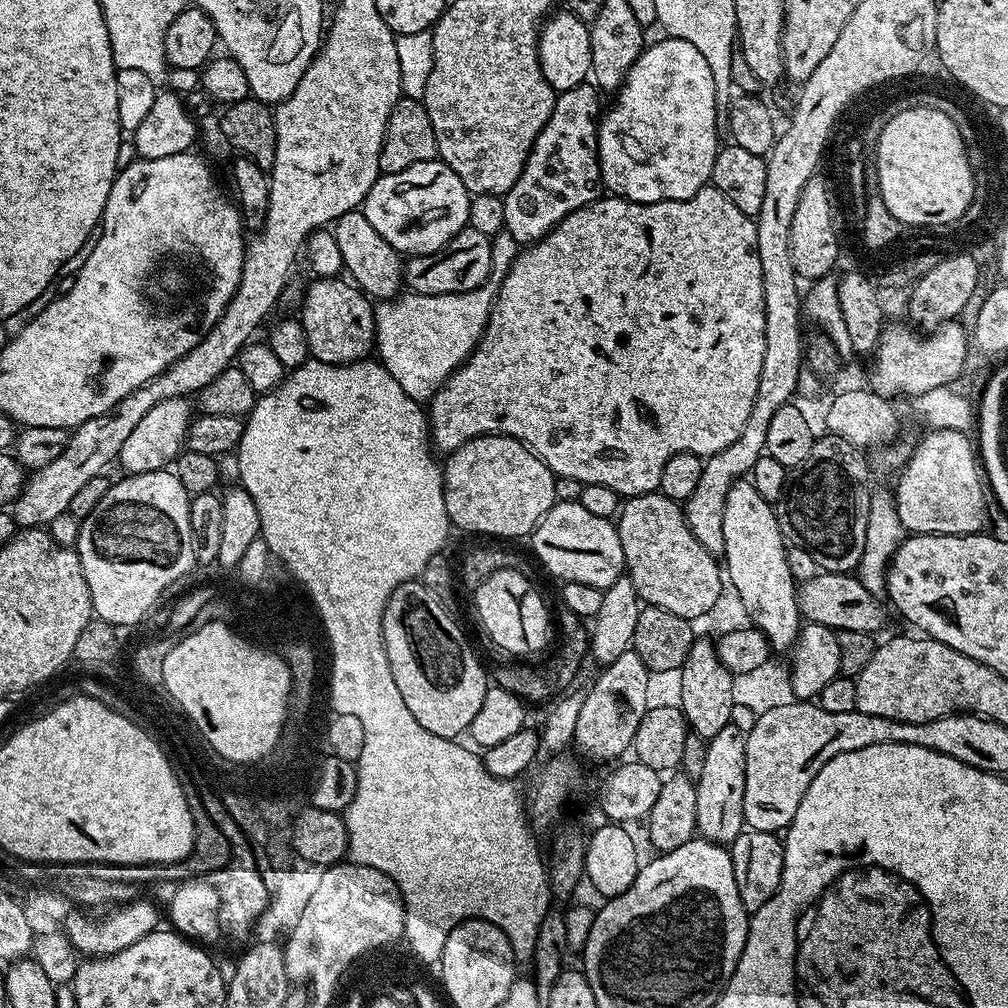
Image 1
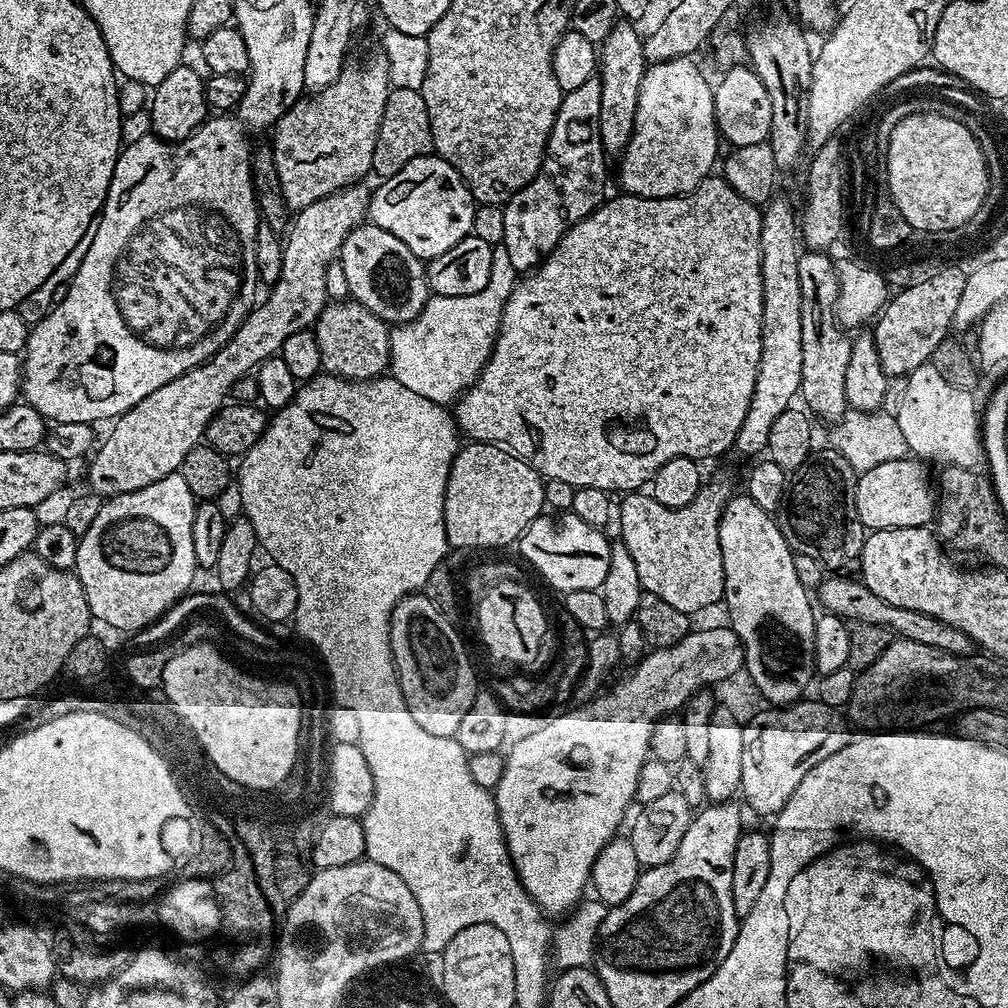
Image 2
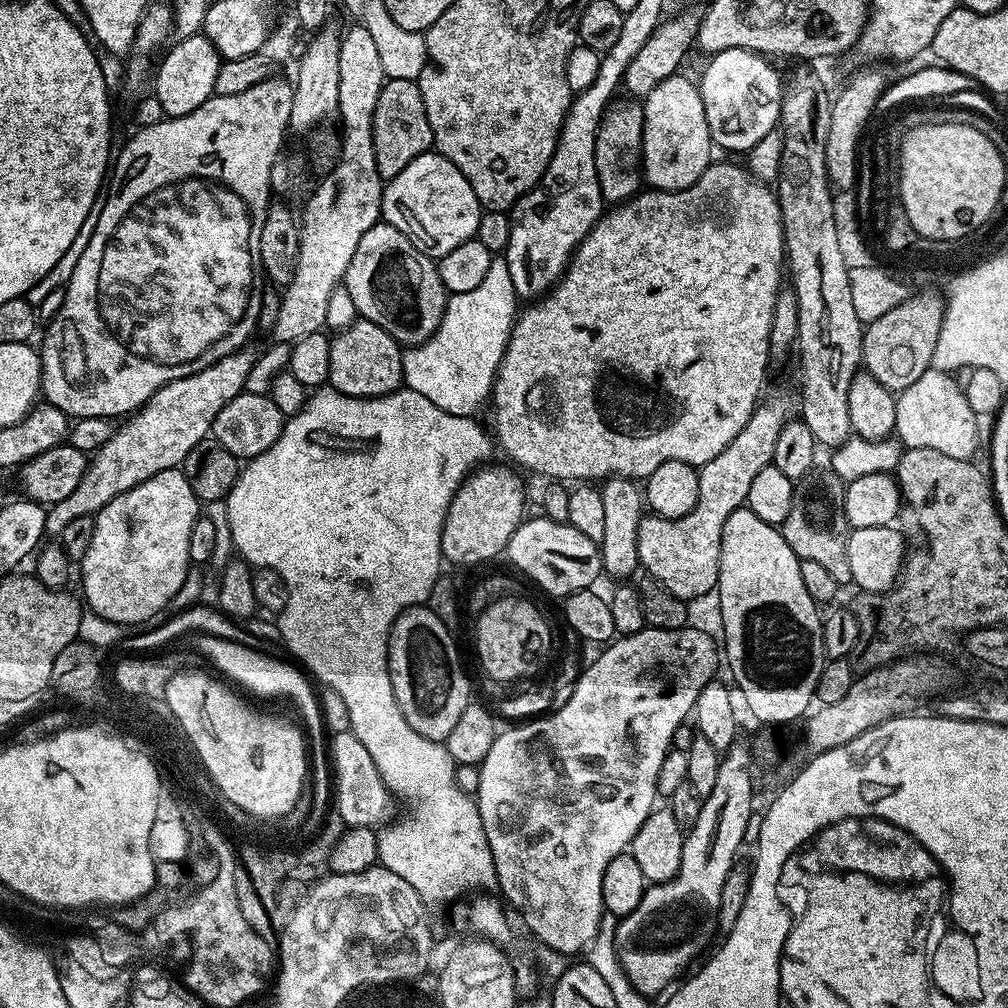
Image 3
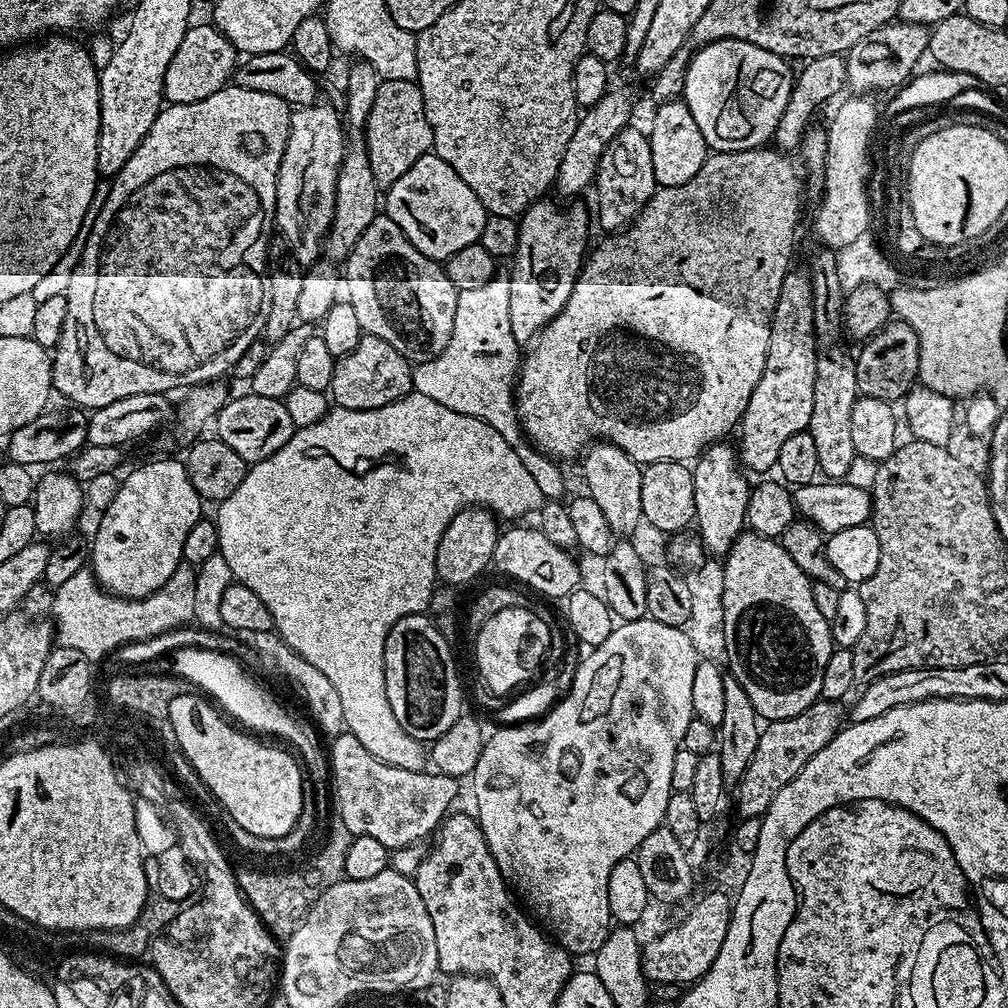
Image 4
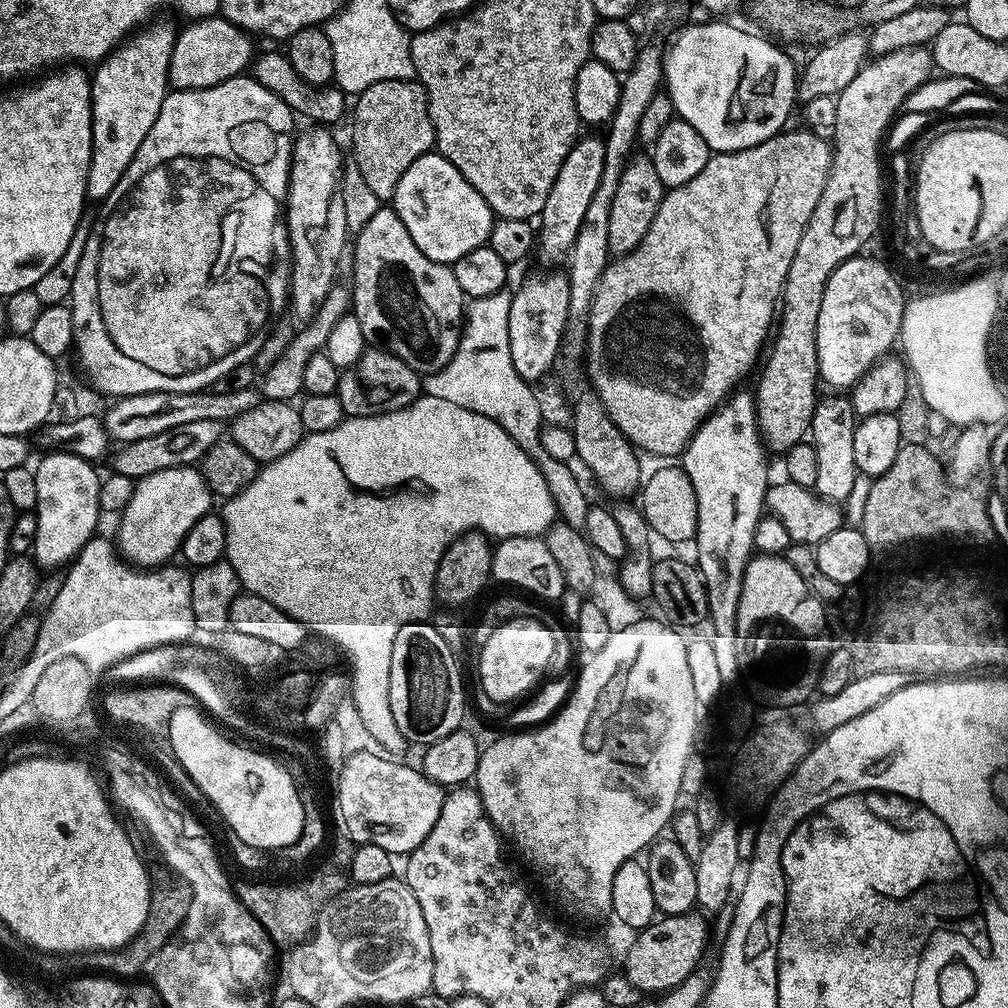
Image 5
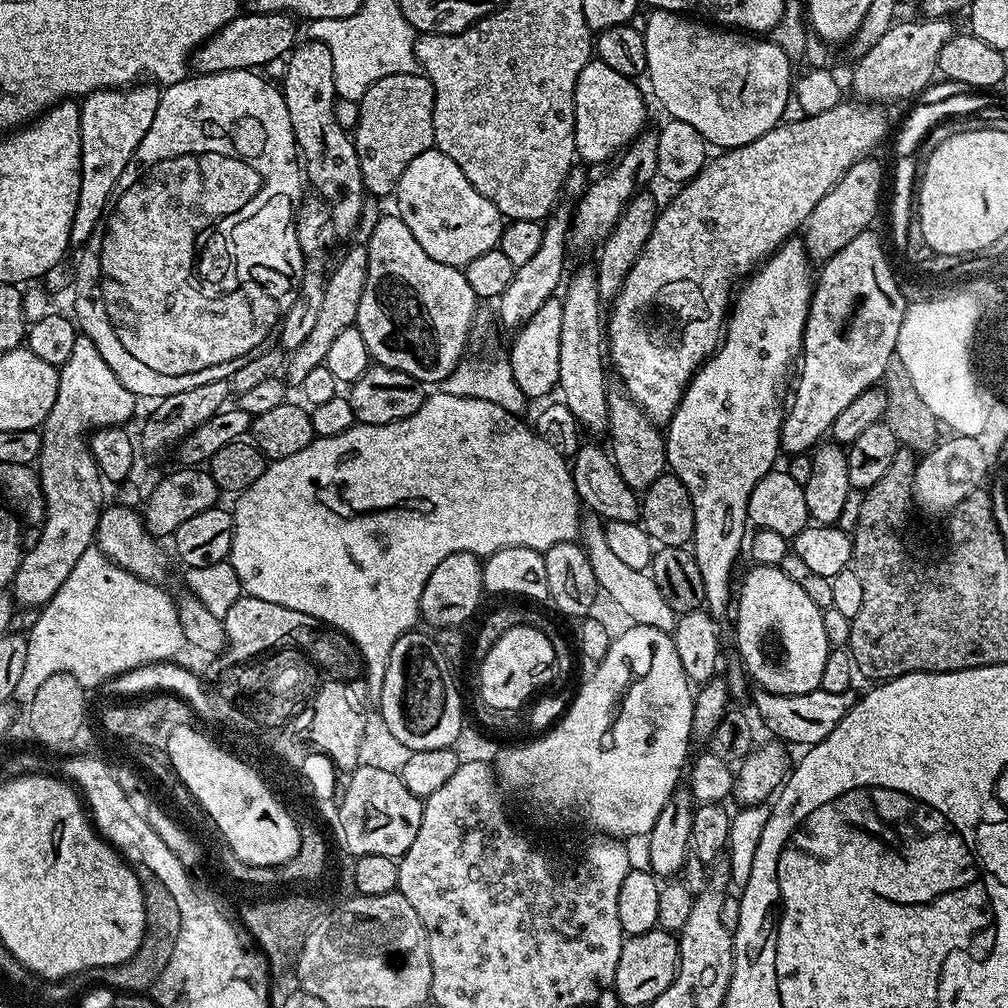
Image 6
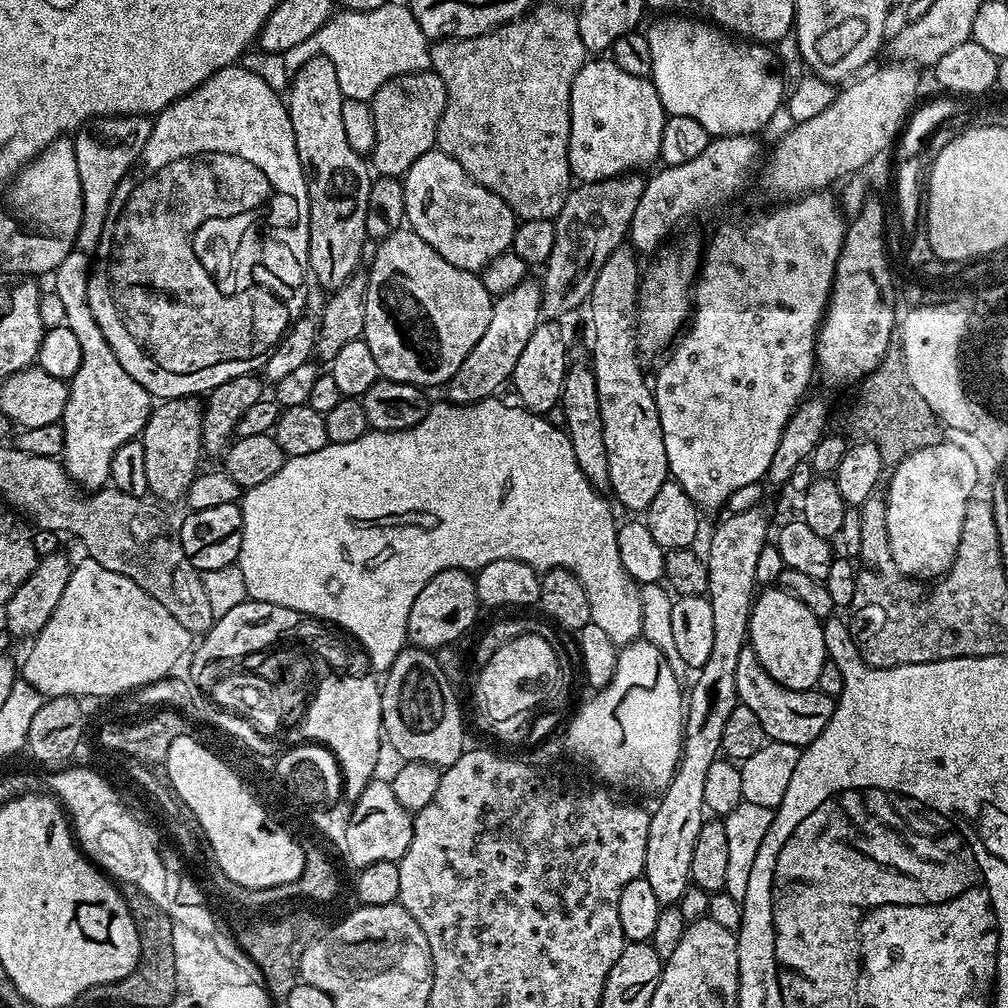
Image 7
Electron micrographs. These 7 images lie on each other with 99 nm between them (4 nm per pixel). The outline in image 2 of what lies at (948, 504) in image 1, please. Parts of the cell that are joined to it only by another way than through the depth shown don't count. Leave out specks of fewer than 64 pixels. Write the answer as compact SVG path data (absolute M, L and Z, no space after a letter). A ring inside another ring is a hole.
M905 458L896 461L883 462L874 466L869 472L859 473L856 477L856 509L858 518L865 529L877 528L923 528L933 523L938 512L938 496L934 484L928 481L928 472L916 458Z

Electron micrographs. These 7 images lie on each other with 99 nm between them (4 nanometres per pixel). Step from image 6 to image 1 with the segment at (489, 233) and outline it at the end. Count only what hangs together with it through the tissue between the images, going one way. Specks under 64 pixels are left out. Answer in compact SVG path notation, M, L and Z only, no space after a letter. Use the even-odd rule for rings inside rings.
M437 158L379 175L363 201L362 211L370 226L374 226L392 248L409 258L443 250L459 231L469 227L469 199L462 178Z

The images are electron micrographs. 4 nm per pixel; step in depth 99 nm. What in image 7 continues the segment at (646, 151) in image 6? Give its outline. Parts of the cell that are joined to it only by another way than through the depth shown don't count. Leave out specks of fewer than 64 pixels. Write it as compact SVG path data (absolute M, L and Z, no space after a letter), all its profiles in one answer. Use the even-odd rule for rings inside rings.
M633 170L605 180L580 182L569 191L562 210L556 215L554 250L550 250L550 258L543 269L540 314L545 321L563 321L563 316L570 315L575 308L585 307L590 290L594 290L598 270L602 270L606 258L610 258L629 235L645 183L645 177Z

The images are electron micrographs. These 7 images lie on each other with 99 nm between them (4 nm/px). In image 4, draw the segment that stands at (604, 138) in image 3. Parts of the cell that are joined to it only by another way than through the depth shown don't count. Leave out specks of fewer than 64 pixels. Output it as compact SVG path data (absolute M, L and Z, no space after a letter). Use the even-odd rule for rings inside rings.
M629 126L618 130L614 138L610 138L610 146L602 150L602 158L598 162L596 179L594 181L594 193L596 192L596 208L594 216L600 219L600 228L604 234L615 234L623 232L635 221L636 216L644 209L646 202L657 190L657 182L654 178L654 160L650 154L650 142L643 131L639 132L635 126Z

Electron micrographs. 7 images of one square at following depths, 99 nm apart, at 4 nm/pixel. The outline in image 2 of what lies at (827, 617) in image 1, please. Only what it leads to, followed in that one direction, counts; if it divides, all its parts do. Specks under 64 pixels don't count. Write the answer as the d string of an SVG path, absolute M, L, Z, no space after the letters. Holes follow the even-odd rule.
M844 574L829 575L821 581L818 587L818 593L820 593L820 600L818 596L819 607L821 604L821 609L823 609L824 612L833 612L835 616L841 616L844 620L877 624L879 628L886 628L889 633L895 634L897 637L913 640L914 642L922 642L922 646L934 646L946 654L954 654L955 656L973 655L974 645L972 639L962 630L958 630L954 626L950 626L936 618L930 618L930 614L918 614L918 610L906 610L902 606L890 606L890 602L878 598L878 594L871 592L859 579L847 580Z

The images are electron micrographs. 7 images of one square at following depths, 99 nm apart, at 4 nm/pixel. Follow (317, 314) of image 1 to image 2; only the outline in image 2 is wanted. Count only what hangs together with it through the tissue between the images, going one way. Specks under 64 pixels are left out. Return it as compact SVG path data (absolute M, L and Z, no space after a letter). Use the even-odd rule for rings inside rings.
M340 298L325 304L315 322L314 331L318 338L318 350L322 350L322 369L327 375L340 376L343 380L375 380L389 371L389 325L358 301Z

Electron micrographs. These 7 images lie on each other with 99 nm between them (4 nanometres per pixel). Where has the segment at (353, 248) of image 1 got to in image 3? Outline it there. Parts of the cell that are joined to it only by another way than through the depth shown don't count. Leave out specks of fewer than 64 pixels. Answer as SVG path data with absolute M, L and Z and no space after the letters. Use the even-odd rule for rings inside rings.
M375 224L362 234L342 283L350 290L357 313L382 326L401 346L426 342L442 322L446 291L437 261L421 254L402 230L389 224Z

